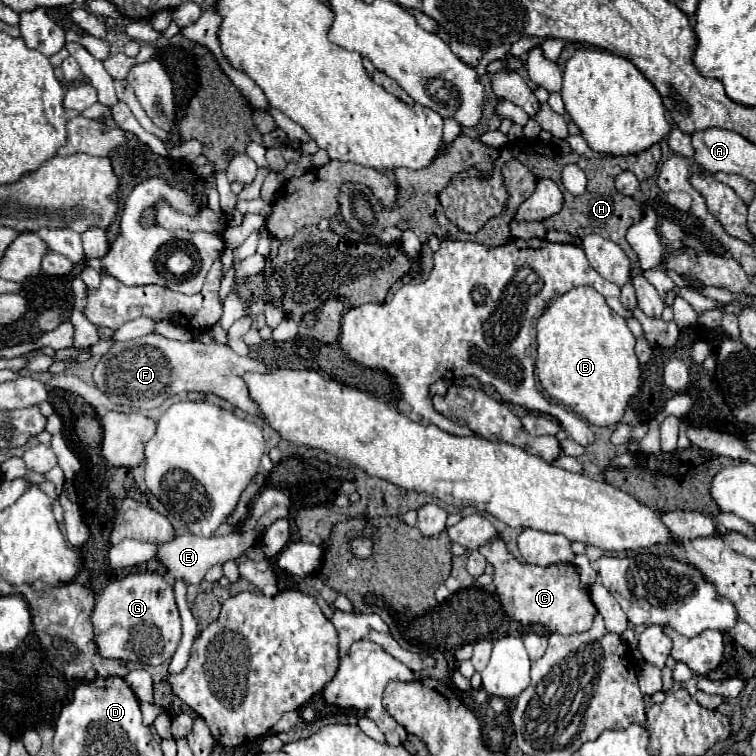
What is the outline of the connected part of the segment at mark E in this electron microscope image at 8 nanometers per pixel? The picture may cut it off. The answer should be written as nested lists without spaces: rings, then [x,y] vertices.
[[[258,526],[254,530],[248,532],[232,532],[226,536],[208,536],[208,538],[200,538],[194,534],[184,534],[184,536],[176,536],[174,540],[160,544],[160,550],[156,554],[156,558],[162,560],[162,564],[168,568],[168,574],[172,578],[184,578],[188,584],[198,584],[204,574],[214,566],[214,564],[224,564],[228,560],[238,560],[248,548],[252,548],[260,536],[262,536],[264,528]]]

